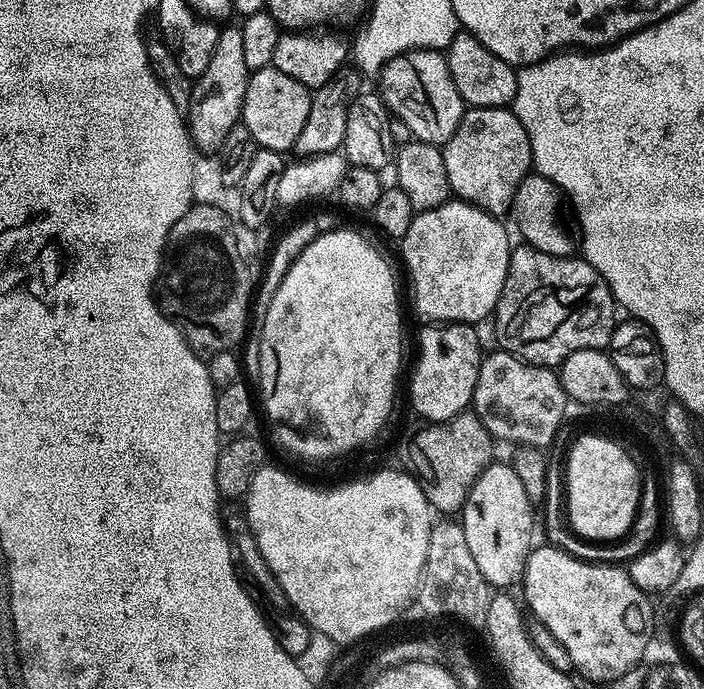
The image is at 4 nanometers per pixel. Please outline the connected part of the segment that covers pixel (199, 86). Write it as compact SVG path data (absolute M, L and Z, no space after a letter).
M236 24L226 28L224 26L218 33L217 44L205 72L193 85L188 125L195 145L201 151L203 149L219 151L228 132L239 123L249 75L249 68L244 61L244 38L241 27Z

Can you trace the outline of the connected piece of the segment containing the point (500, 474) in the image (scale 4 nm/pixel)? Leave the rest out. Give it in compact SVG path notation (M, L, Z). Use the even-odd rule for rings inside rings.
M511 463L489 464L474 482L462 509L462 523L470 554L478 570L482 570L482 578L486 578L493 589L508 590L511 584L519 585L523 581L528 556L534 547L532 513L526 490L518 474L514 474Z

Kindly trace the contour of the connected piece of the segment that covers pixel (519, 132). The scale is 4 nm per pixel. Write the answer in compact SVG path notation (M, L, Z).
M469 107L460 119L458 130L454 130L442 151L446 162L446 178L452 187L451 195L465 204L475 204L477 208L483 208L497 218L503 217L503 212L507 213L511 209L516 187L533 171L530 138L522 122L518 122L516 113L508 108Z

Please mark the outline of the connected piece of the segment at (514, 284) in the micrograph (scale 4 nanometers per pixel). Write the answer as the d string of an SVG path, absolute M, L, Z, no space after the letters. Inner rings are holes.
M523 242L517 243L510 254L510 266L502 294L496 303L496 340L501 349L525 360L528 364L537 364L543 368L555 369L563 364L570 354L587 348L607 349L612 331L618 323L618 305L612 298L608 283L601 278L598 270L590 266L587 260L571 256L546 254L537 248L531 248Z

